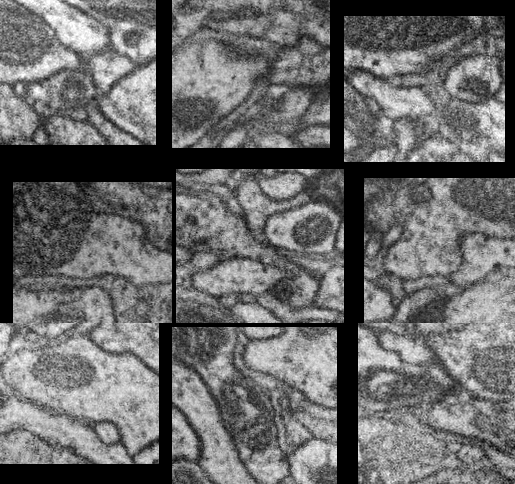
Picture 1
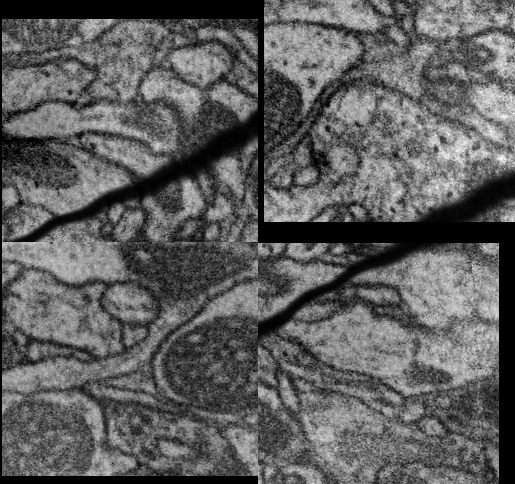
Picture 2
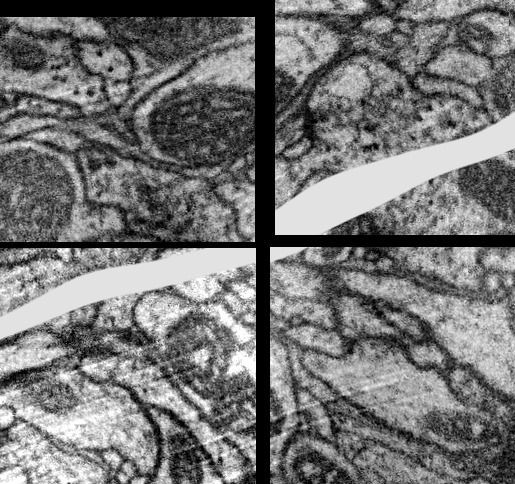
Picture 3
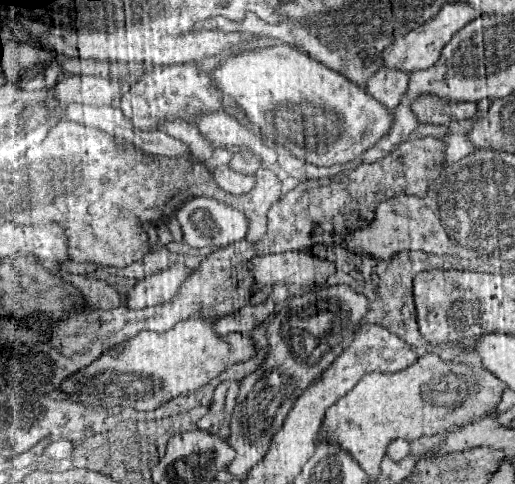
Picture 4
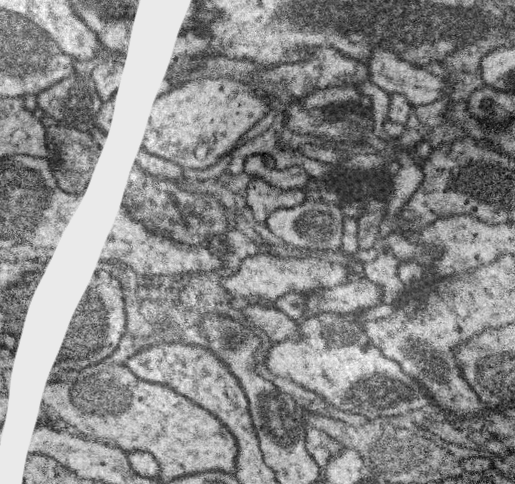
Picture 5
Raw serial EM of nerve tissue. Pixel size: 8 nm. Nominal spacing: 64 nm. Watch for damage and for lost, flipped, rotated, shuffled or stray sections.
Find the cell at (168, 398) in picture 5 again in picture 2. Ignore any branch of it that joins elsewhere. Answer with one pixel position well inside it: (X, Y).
(82, 190)

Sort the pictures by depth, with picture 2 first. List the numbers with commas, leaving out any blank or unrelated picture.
2, 3, 4, 1, 5

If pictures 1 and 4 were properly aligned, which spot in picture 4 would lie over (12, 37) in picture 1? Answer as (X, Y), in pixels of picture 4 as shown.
(486, 53)

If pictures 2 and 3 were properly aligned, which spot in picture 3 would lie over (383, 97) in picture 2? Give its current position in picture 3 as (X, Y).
(379, 75)

